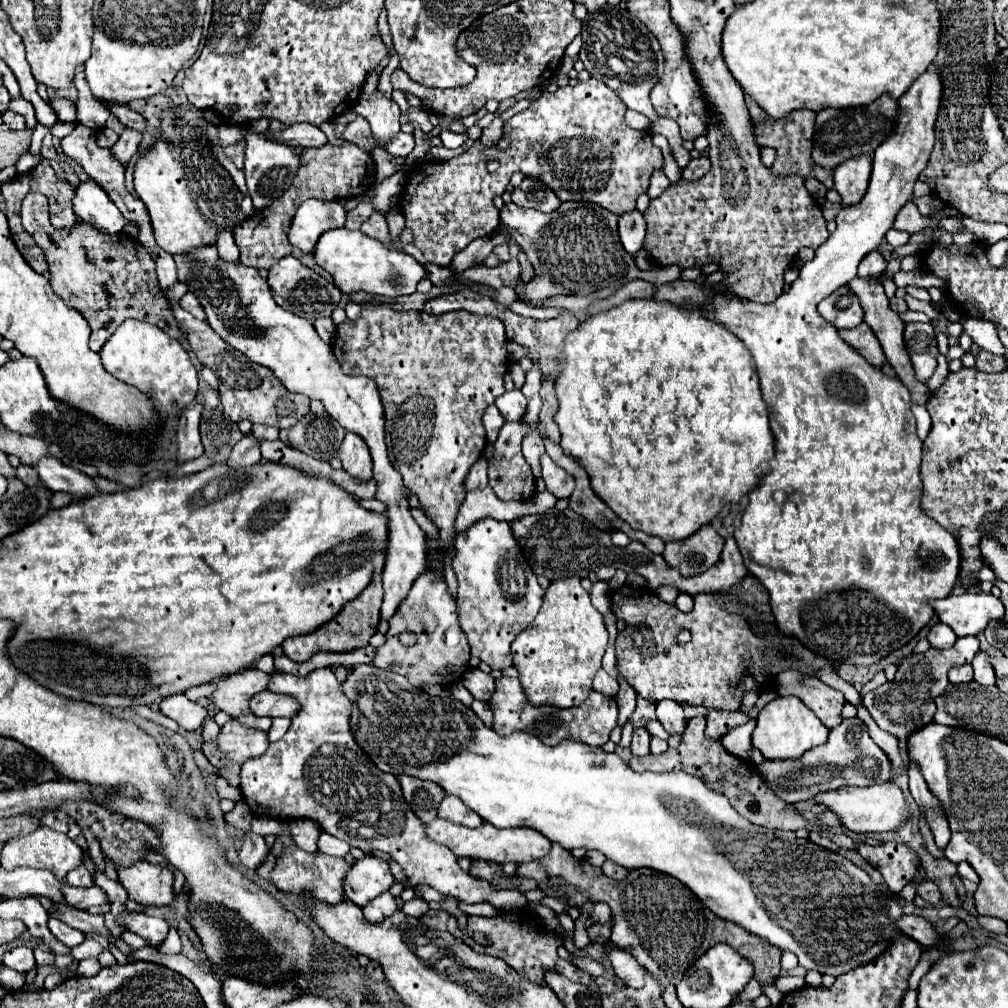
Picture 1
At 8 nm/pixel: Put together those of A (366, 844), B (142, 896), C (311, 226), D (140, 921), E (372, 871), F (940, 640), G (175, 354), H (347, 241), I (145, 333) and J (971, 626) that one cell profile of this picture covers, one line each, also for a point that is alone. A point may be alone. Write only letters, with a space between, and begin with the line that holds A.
A
B
C
D
E
F
G I
H
J

